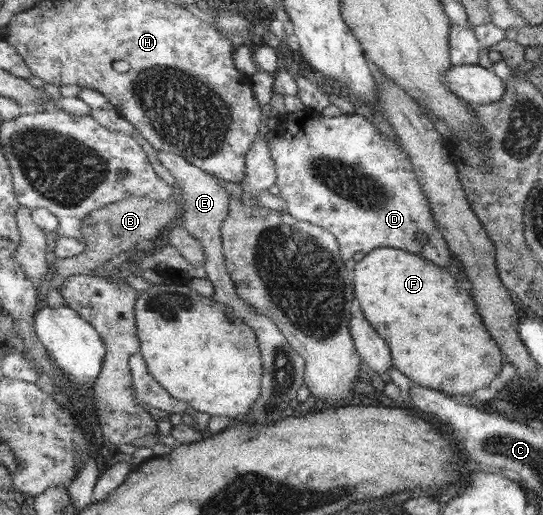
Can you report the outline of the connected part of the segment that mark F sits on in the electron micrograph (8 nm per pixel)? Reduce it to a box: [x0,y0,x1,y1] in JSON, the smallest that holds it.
[354,247,506,396]

